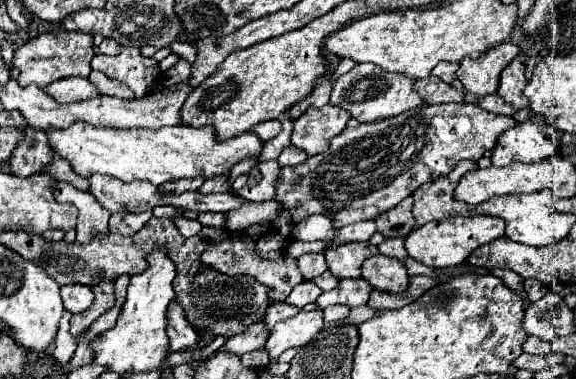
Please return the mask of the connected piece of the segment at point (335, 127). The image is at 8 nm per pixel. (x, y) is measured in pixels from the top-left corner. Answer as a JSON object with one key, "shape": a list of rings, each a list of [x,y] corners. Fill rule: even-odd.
{"shape":[[[324,106],[324,108],[308,108],[300,118],[294,120],[292,144],[302,148],[306,154],[320,154],[328,150],[328,142],[338,136],[350,114],[340,106]]]}

